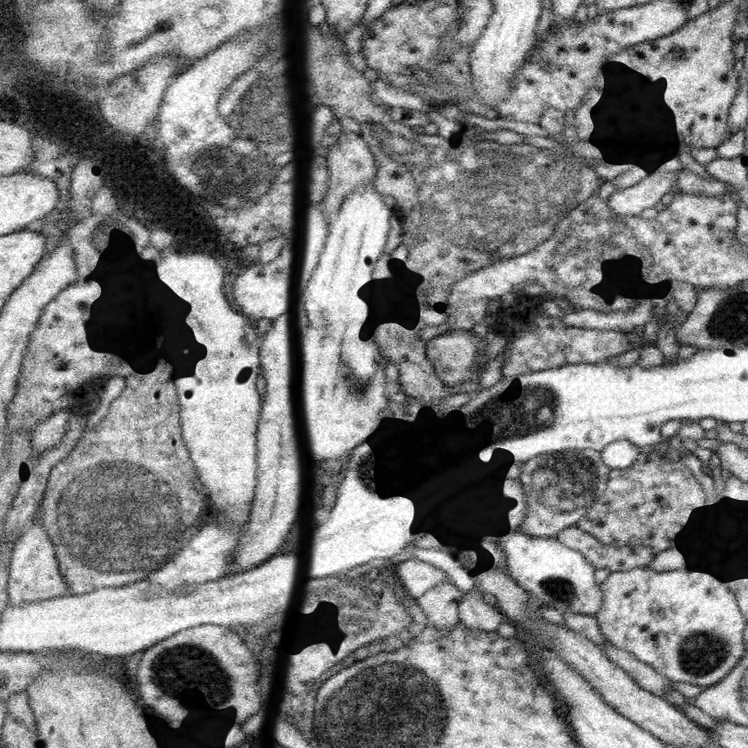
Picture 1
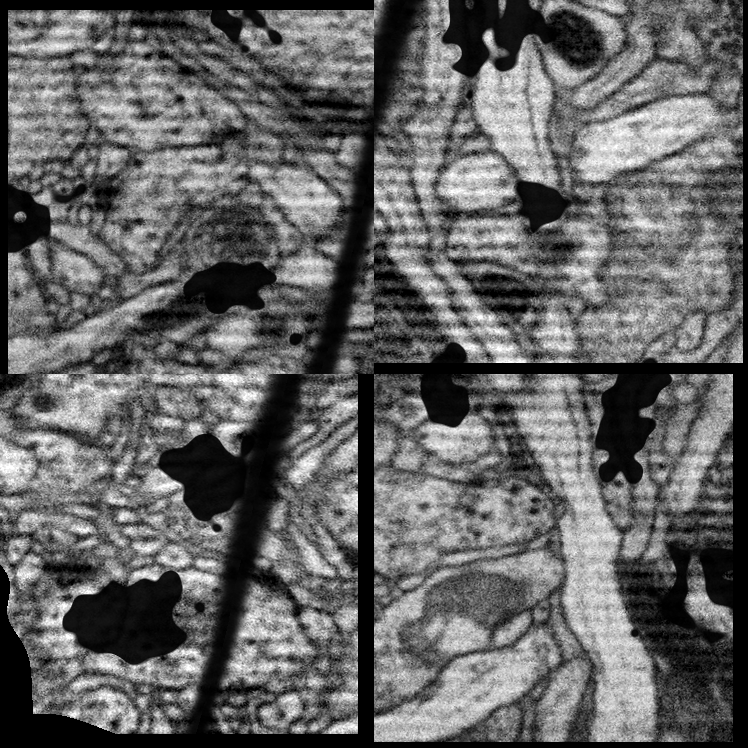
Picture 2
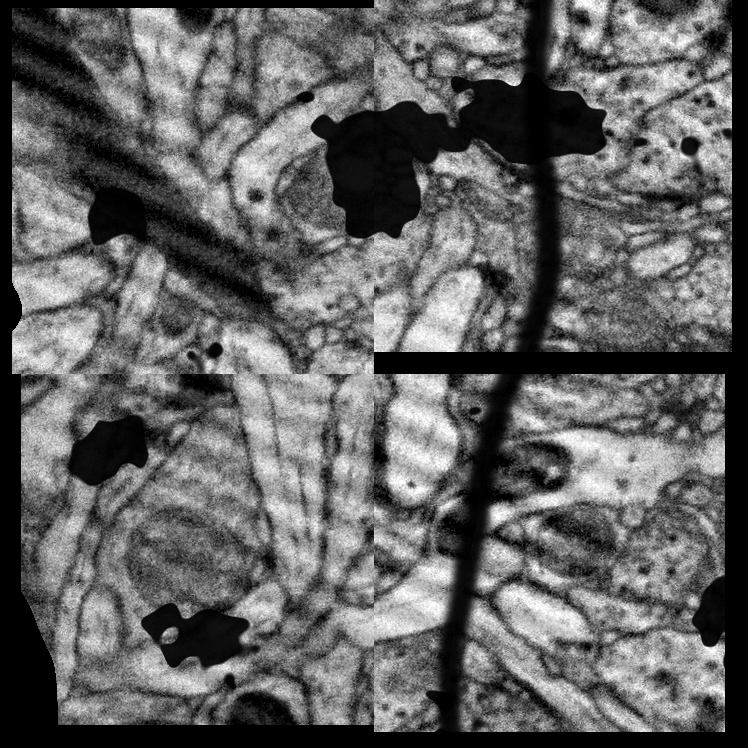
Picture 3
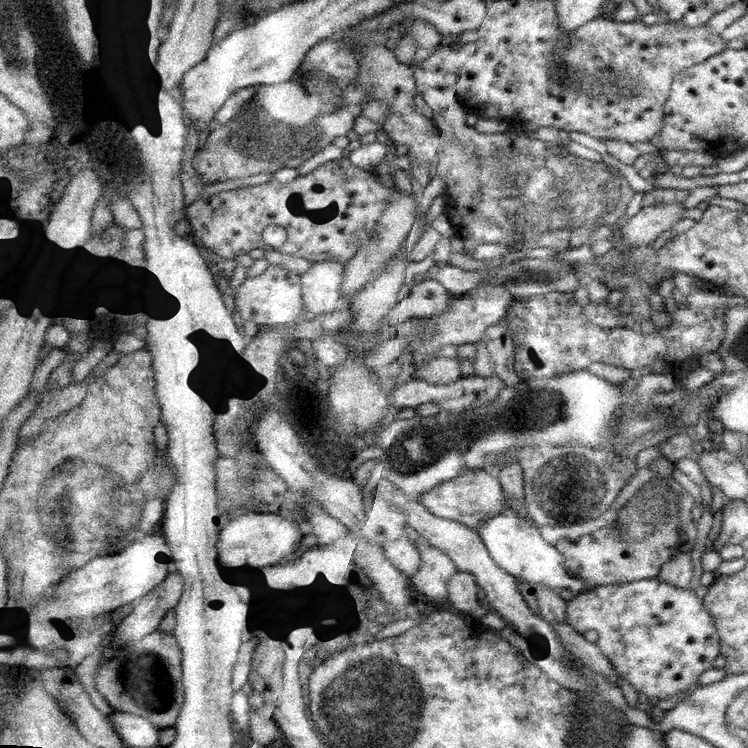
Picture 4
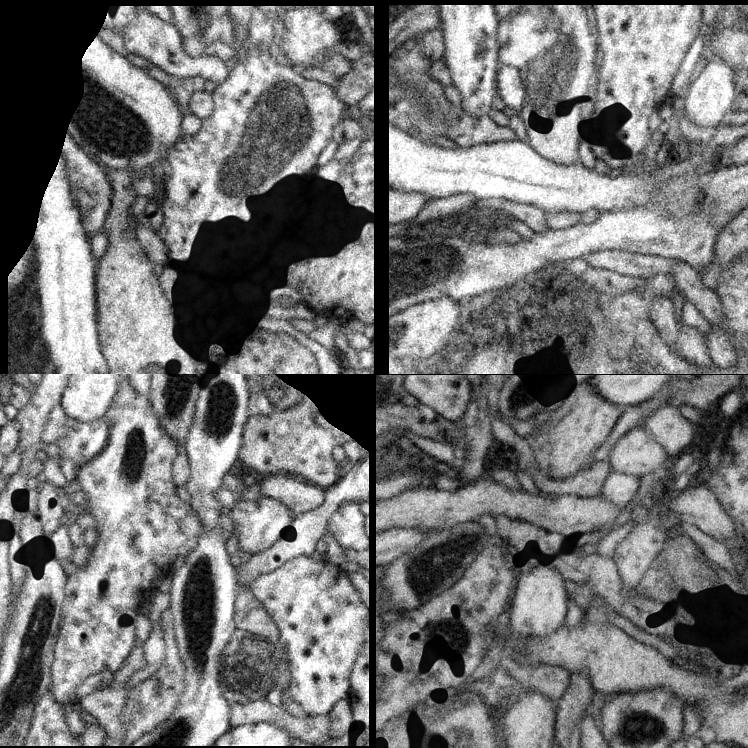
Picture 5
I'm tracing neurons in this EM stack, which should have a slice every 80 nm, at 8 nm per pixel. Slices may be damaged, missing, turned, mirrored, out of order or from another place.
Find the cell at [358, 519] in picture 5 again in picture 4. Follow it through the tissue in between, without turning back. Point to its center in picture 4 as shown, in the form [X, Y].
[738, 523]

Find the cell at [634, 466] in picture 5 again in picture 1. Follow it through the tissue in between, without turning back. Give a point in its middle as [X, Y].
[442, 604]

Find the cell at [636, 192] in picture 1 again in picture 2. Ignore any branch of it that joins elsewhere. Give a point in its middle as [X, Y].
[156, 483]

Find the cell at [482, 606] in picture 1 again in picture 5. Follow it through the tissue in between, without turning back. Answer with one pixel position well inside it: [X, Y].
[669, 424]

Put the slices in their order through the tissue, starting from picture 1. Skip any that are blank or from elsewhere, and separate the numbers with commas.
1, 3, 4, 2, 5

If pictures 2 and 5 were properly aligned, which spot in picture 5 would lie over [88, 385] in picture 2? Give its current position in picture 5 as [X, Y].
[135, 494]

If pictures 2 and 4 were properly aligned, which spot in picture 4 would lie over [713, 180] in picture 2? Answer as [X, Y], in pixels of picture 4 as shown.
[28, 543]

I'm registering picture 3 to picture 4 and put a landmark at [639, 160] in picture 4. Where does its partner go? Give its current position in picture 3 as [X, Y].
[622, 205]

